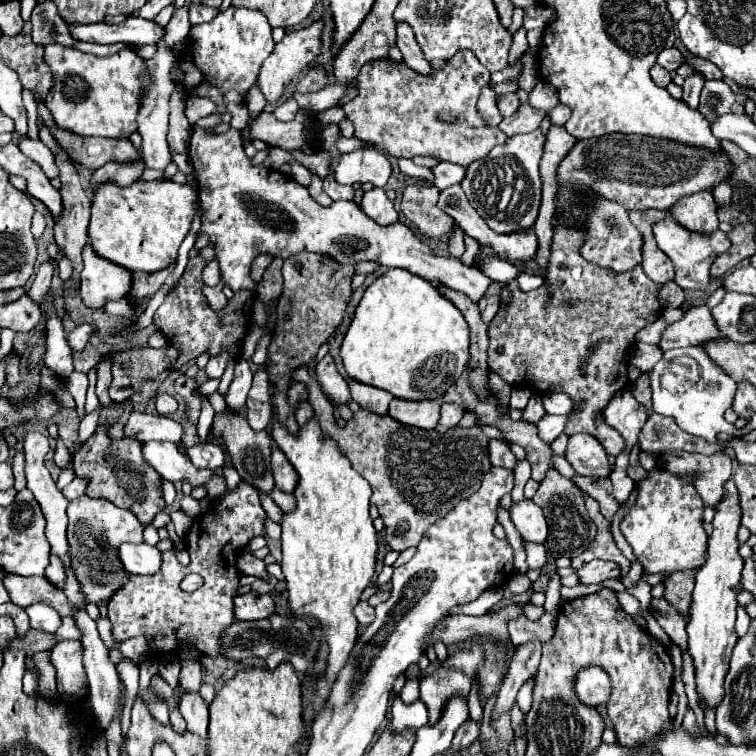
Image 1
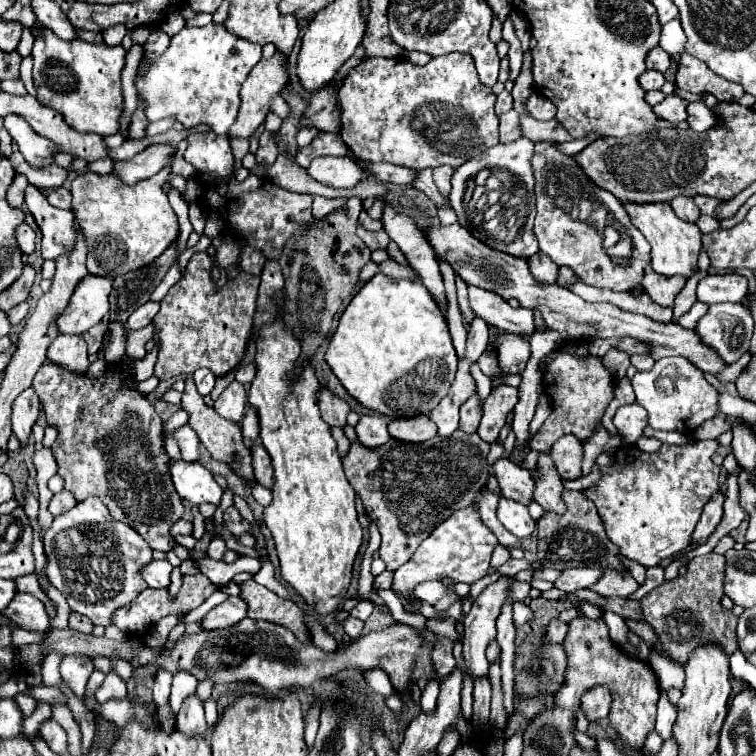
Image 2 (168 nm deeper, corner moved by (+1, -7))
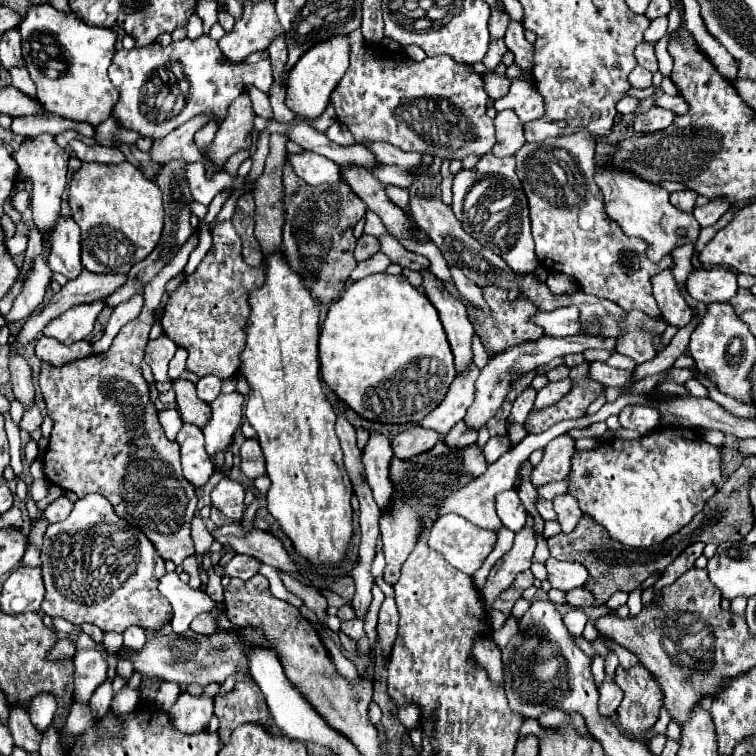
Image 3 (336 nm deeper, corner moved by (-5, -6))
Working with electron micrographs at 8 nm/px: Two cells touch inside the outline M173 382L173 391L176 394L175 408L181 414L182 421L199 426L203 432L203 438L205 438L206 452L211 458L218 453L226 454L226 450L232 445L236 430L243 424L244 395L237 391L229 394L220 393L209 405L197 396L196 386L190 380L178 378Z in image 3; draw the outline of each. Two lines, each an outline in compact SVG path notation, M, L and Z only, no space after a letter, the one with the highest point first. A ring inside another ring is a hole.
M184 378L173 380L173 391L176 394L175 408L181 414L182 421L203 428L210 421L211 409L208 403L197 396L194 383Z
M237 391L217 396L210 402L211 417L201 428L205 438L205 448L211 458L218 453L226 454L238 427L243 424L245 397Z

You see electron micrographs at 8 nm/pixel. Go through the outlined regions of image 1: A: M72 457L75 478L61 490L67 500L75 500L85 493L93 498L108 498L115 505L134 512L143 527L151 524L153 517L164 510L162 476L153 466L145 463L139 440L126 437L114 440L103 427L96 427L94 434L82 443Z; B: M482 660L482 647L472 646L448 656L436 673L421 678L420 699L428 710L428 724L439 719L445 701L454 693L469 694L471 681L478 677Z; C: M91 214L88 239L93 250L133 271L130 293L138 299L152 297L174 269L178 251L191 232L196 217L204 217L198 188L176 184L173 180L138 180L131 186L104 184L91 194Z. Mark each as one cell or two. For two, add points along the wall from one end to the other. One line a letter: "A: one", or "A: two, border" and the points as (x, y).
A: two, border (75, 475), (85, 476), (89, 481), (86, 492)
B: one
C: two, border (173, 265), (158, 271), (146, 272), (135, 270), (133, 272)

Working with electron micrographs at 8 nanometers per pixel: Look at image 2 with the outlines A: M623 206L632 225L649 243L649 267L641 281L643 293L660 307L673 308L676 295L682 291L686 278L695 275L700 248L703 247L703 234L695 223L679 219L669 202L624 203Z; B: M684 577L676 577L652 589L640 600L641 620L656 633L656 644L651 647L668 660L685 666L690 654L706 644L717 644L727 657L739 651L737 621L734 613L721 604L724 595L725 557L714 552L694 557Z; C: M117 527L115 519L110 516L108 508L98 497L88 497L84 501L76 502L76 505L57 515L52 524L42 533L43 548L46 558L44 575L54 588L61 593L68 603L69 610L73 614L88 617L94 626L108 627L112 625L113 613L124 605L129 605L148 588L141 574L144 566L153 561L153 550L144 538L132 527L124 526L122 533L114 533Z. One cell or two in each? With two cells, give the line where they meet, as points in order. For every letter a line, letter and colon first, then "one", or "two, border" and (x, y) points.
A: two, border (649, 267), (660, 274), (679, 274), (685, 278)
B: one
C: one

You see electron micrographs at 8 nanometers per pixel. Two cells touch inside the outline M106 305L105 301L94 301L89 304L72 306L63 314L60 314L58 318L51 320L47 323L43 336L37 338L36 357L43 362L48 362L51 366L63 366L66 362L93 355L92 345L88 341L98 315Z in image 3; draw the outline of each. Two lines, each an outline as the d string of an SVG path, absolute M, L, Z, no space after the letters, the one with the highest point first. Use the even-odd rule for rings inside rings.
M94 301L89 304L72 306L58 318L47 323L43 336L55 338L63 342L63 345L89 339L98 315L106 305L105 301Z
M40 336L35 345L36 357L51 366L63 366L66 362L80 360L93 355L89 339L79 340L74 344L63 345L63 342L49 336Z

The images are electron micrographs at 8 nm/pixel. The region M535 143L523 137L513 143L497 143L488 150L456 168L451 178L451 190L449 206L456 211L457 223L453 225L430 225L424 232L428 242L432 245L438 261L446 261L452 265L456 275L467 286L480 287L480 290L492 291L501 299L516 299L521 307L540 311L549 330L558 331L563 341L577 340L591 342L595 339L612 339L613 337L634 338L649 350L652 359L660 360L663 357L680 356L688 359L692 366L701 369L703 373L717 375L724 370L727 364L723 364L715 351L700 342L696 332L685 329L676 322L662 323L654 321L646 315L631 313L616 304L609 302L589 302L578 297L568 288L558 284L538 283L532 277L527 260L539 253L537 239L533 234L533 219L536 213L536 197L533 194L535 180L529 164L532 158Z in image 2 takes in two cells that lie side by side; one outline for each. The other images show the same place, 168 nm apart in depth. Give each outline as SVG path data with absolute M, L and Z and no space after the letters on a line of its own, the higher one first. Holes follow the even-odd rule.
M523 137L513 143L497 143L488 150L479 153L477 156L456 168L451 178L451 190L449 206L456 211L457 221L466 227L476 239L486 243L495 251L502 251L504 254L528 260L539 253L537 239L533 234L533 219L536 213L536 197L533 194L535 180L533 171L529 164L532 158L535 143Z
M458 222L447 227L441 224L426 226L424 232L435 251L436 259L452 265L456 275L467 286L492 291L501 299L514 298L521 307L540 311L547 328L558 331L563 341L580 340L589 343L595 339L634 338L648 348L649 356L655 360L680 356L688 359L692 366L701 369L703 373L712 375L717 375L727 367L715 351L709 350L708 346L700 342L696 332L685 329L676 322L662 323L646 315L631 313L613 303L586 301L558 284L538 283L530 273L527 260L495 251L480 239L476 239Z

